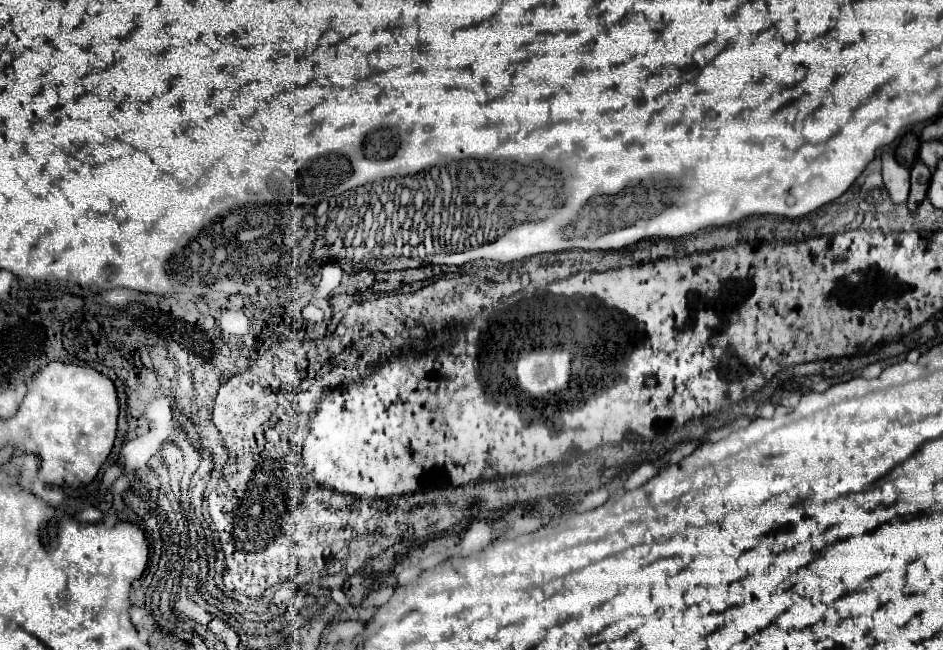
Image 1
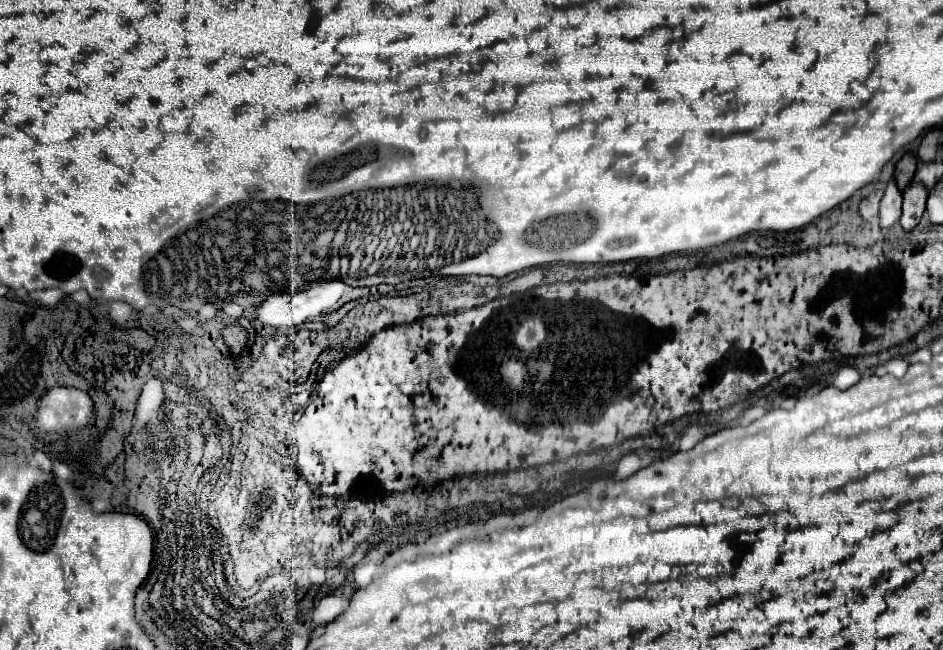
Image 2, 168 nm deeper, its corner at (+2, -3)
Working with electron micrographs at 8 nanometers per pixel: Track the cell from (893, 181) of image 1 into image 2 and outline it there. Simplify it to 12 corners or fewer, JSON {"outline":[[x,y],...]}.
{"outline":[[888,182],[880,202],[880,228],[892,228],[902,216],[902,192]]}

